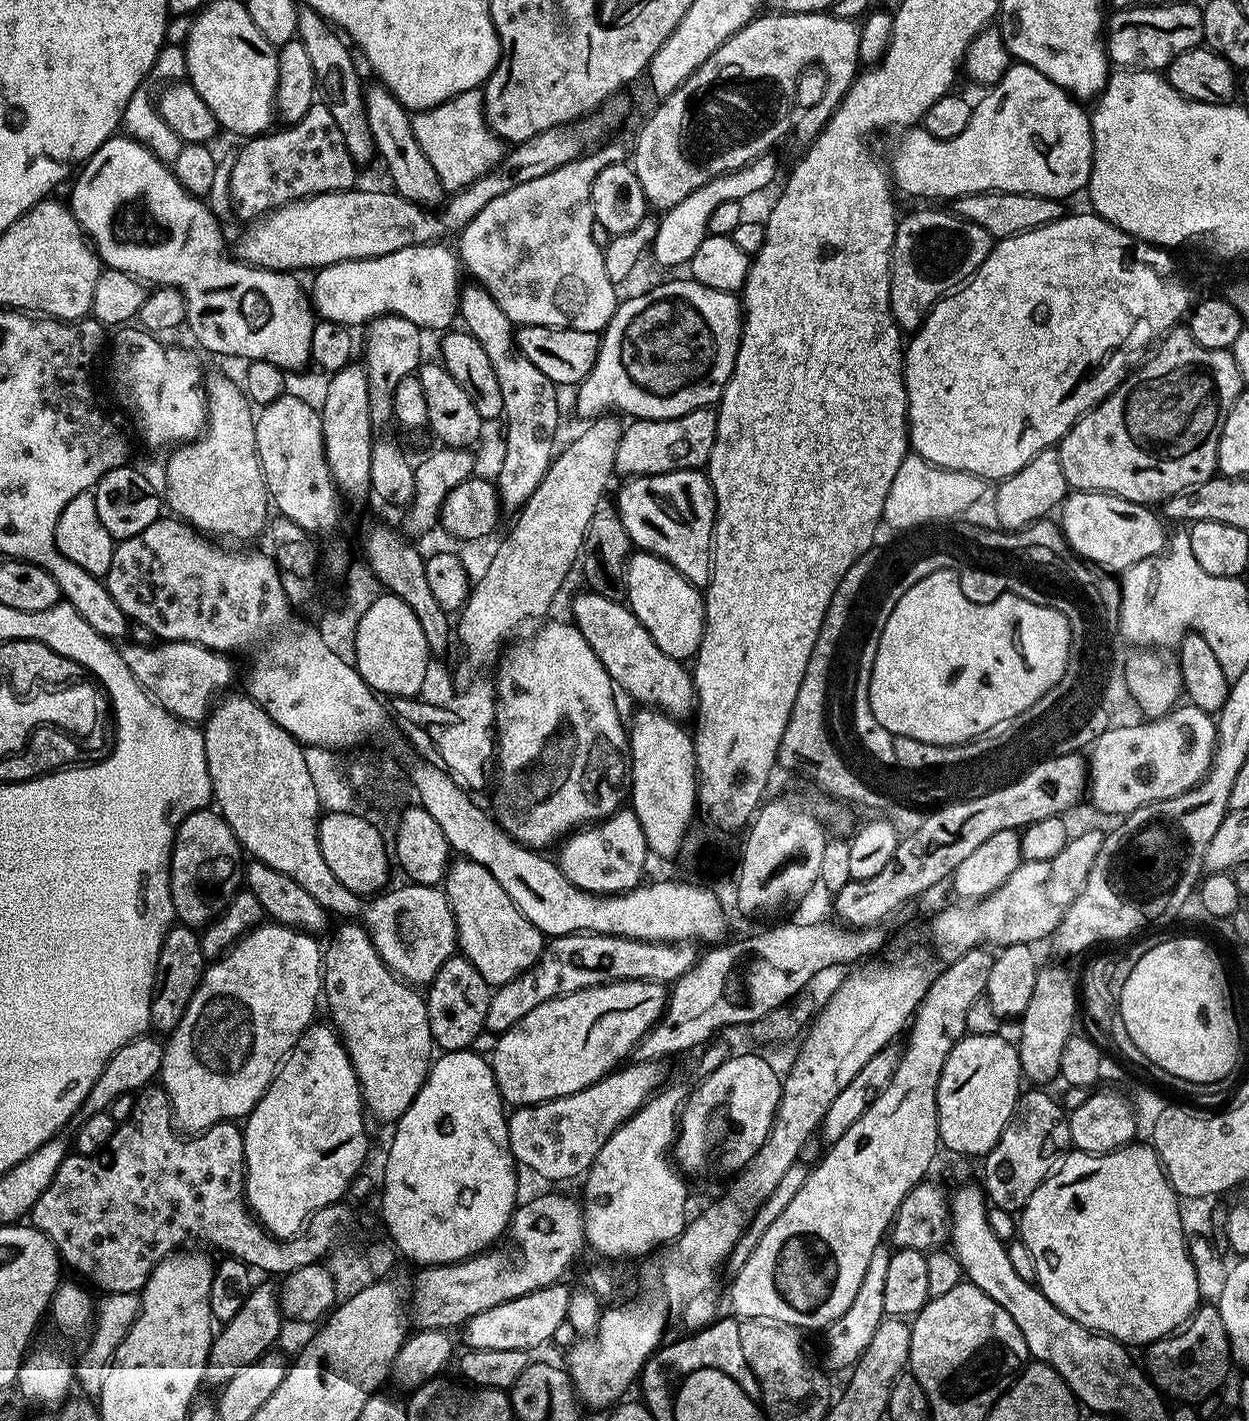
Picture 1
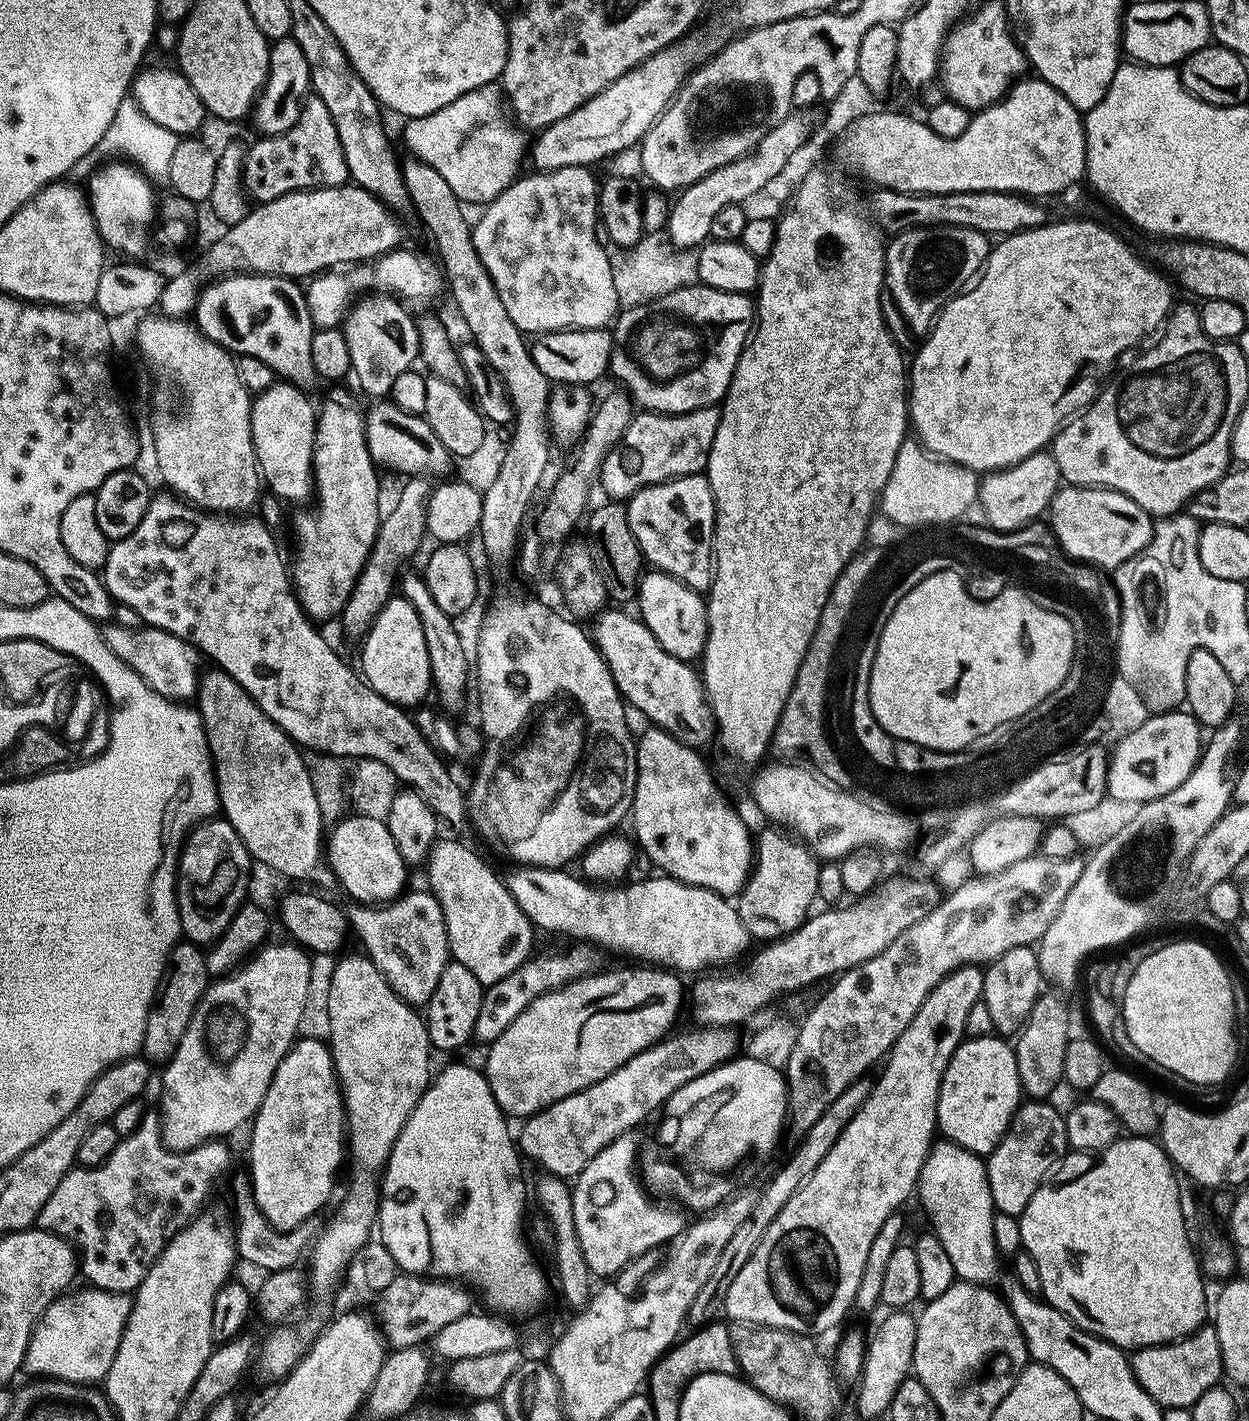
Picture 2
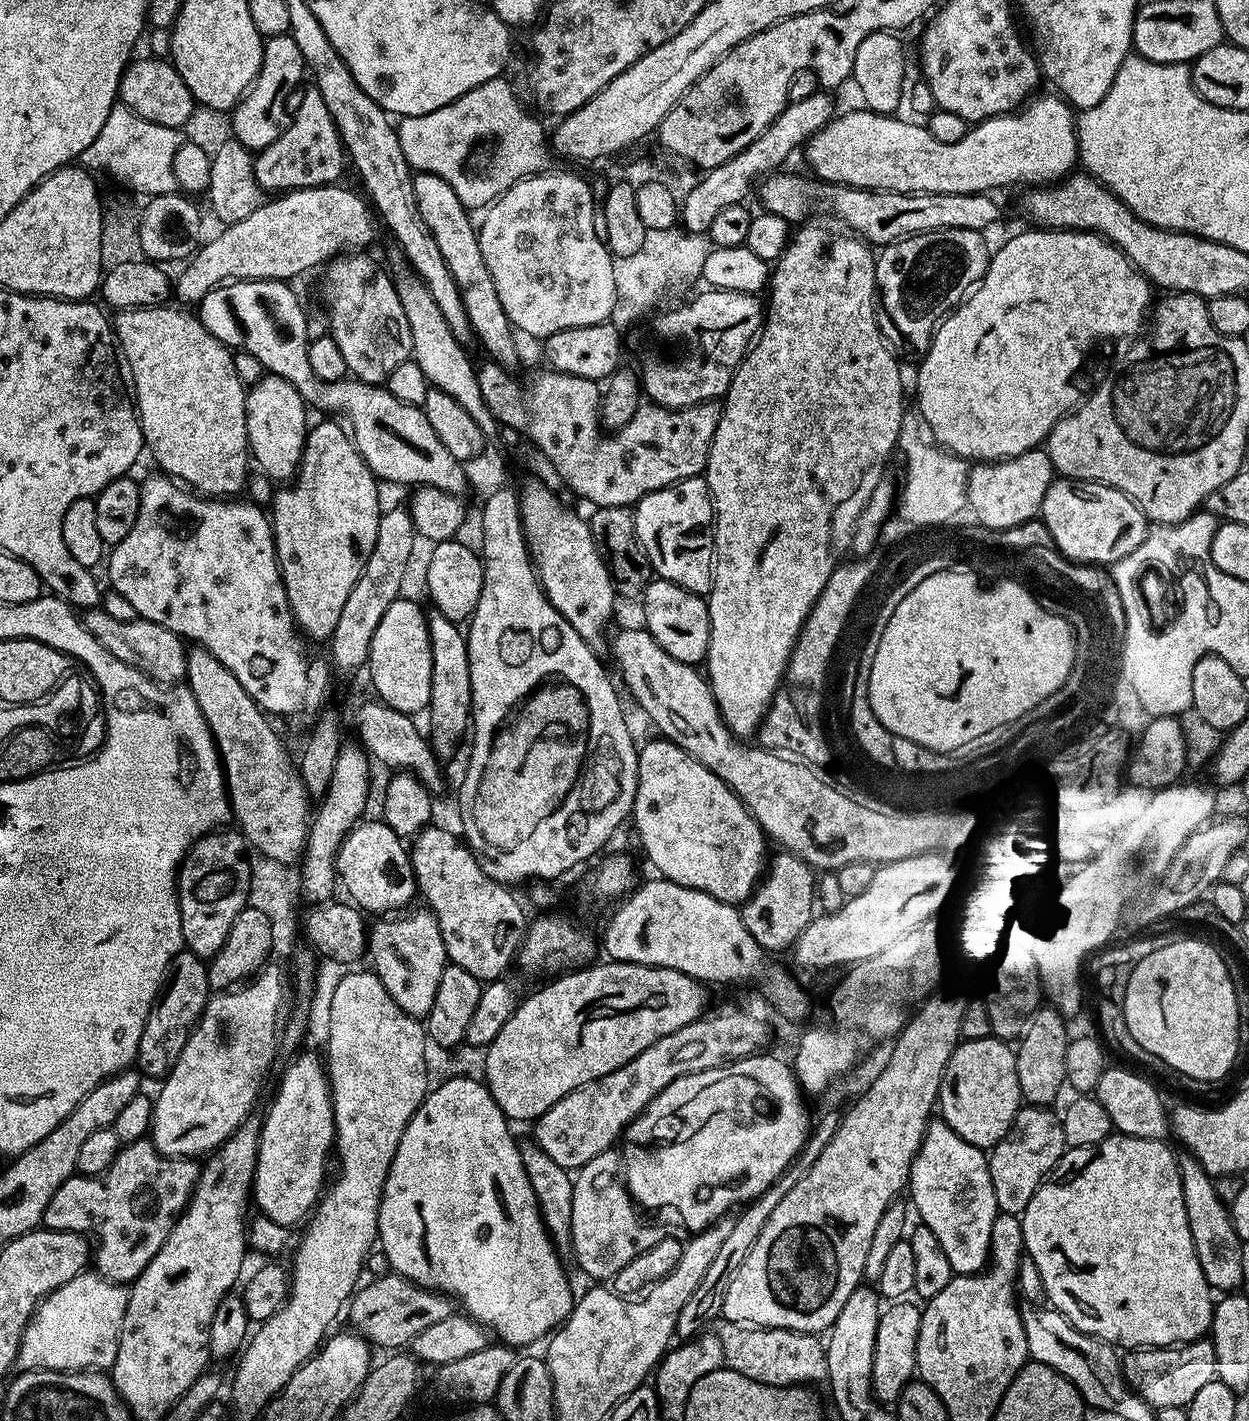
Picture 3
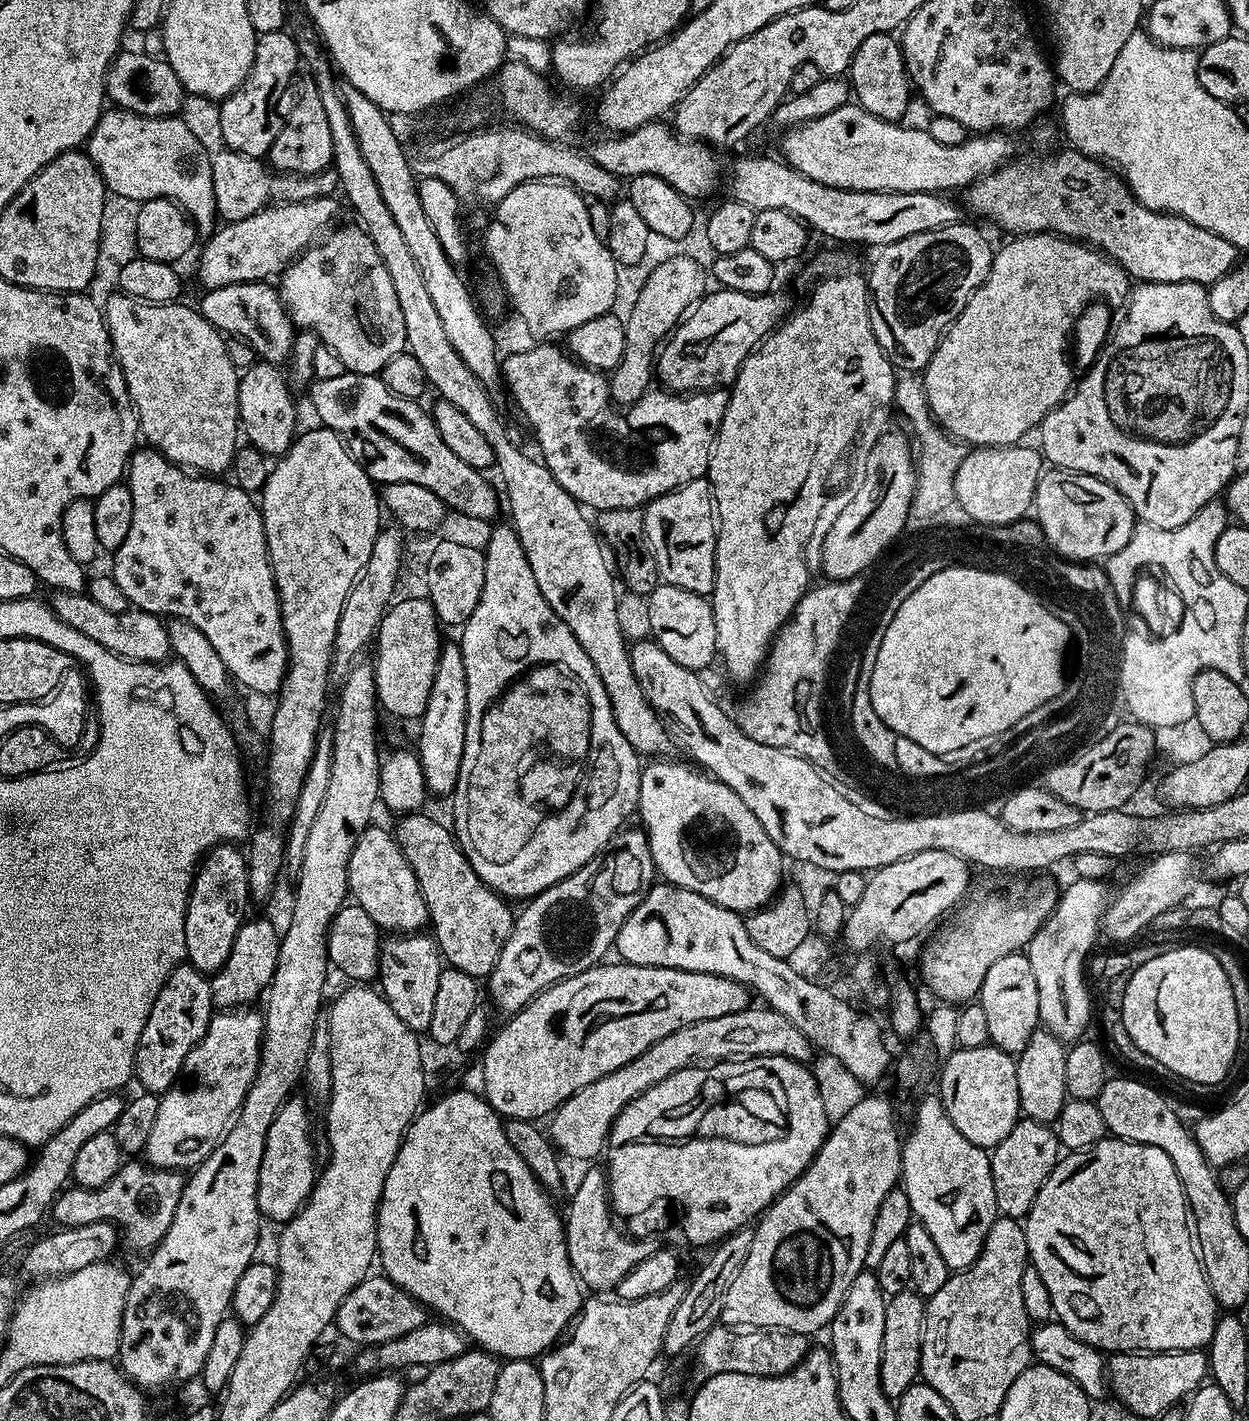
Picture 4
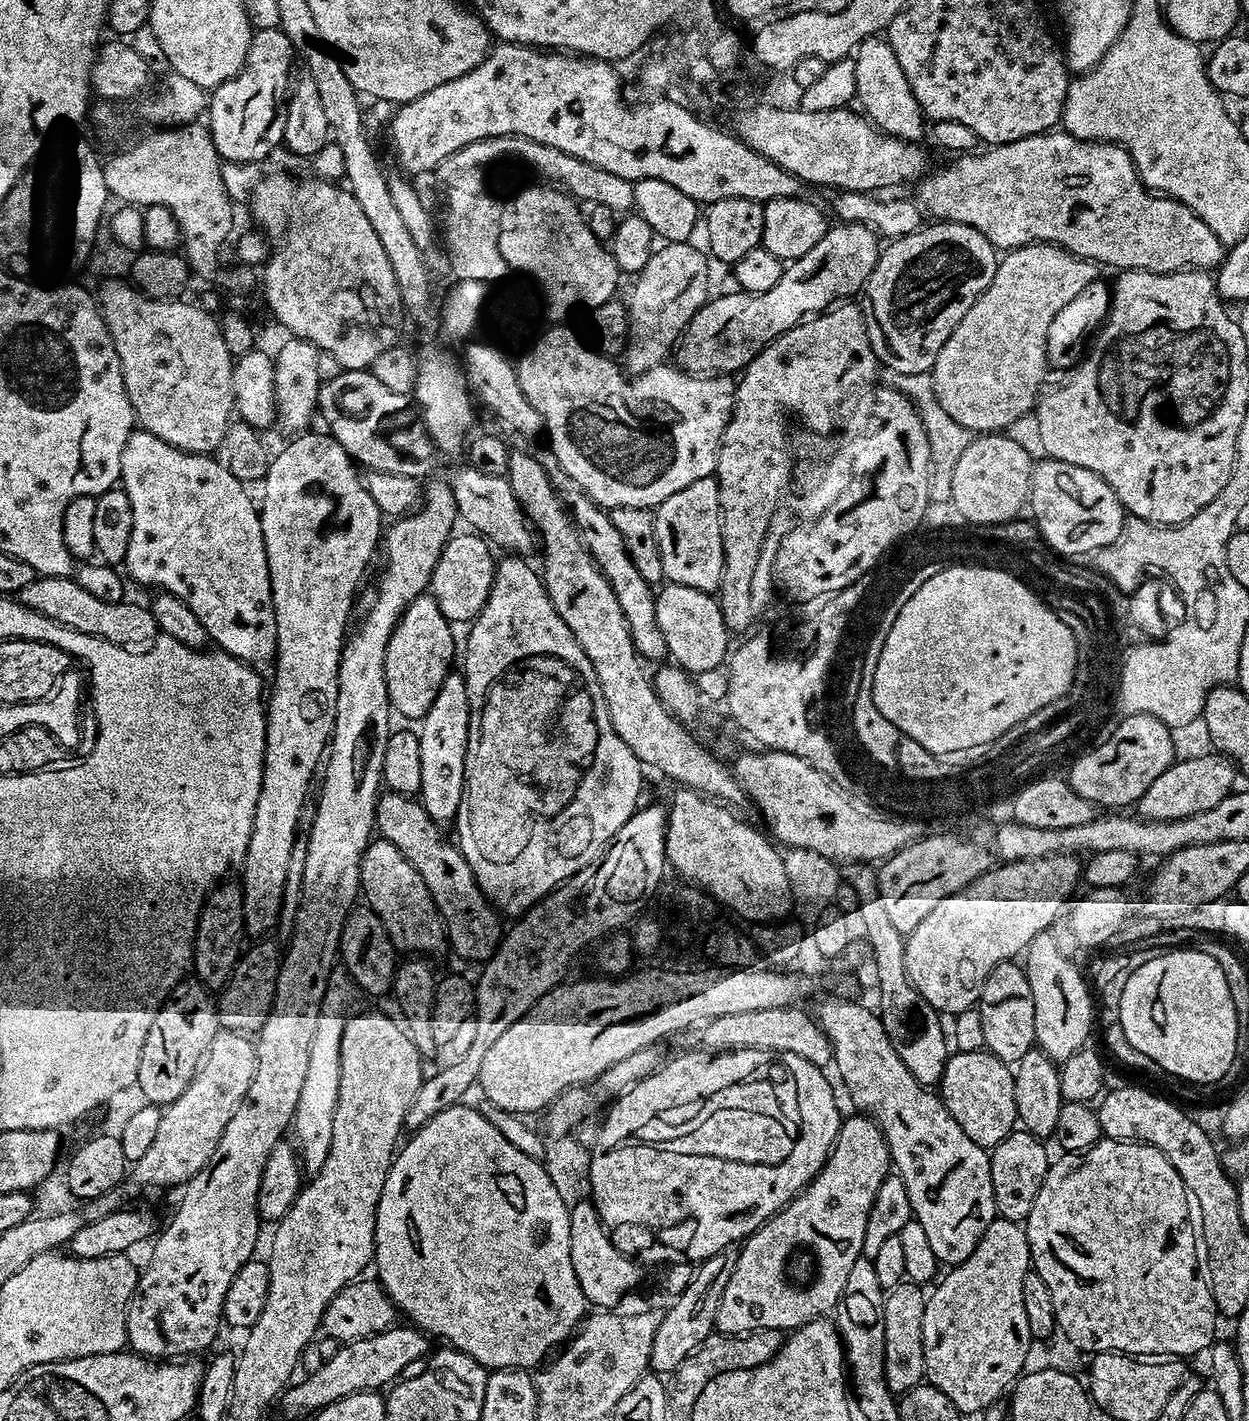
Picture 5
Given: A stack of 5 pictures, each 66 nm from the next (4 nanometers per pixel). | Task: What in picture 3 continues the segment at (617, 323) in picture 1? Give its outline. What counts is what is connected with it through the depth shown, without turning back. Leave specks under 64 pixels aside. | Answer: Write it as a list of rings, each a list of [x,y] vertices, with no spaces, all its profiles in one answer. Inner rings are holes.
[[[704,290],[681,308],[672,308],[652,320],[652,332],[658,339],[653,342],[642,371],[642,392],[651,403],[662,408],[689,408],[695,404],[706,404],[723,397],[732,385],[732,375],[745,352],[753,343],[762,327],[762,304],[755,295],[747,292],[722,292]]]

